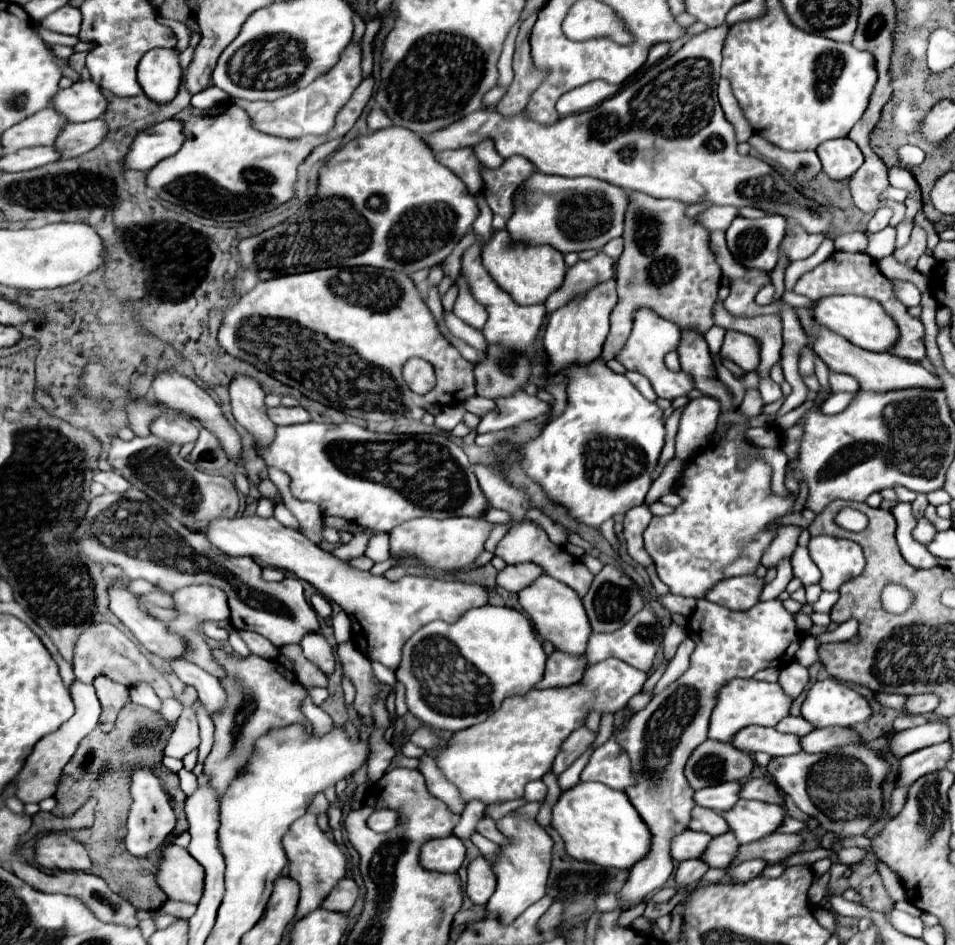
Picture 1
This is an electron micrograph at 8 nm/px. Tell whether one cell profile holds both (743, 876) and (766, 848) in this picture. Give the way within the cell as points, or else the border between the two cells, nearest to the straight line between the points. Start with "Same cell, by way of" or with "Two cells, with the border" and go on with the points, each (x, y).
Two cells, with the border (730, 873), (731, 869), (743, 864), (746, 860), (754, 858), (764, 859), (767, 864)

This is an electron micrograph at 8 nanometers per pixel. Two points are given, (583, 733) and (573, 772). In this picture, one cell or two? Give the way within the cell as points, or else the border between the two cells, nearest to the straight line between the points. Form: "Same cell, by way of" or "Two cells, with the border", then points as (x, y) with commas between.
Two cells, with the border (558, 775), (561, 775), (565, 770), (567, 770), (581, 755), (583, 755), (588, 750), (588, 748), (591, 745), (593, 745)

